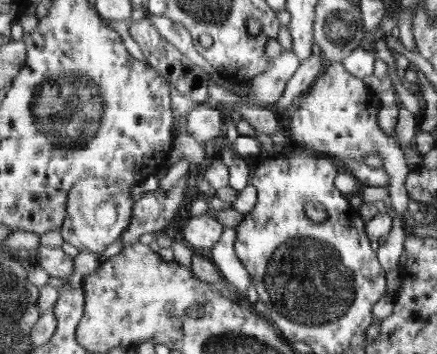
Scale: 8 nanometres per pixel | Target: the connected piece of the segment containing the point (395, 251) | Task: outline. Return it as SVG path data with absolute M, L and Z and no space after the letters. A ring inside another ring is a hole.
M329 64L326 70L317 77L314 86L303 96L299 104L289 110L287 133L302 148L315 150L323 156L334 160L363 160L365 154L373 152L383 162L383 169L388 176L388 198L395 211L392 218L392 230L377 248L377 260L385 269L398 268L397 260L403 252L403 241L407 236L403 230L403 217L408 213L408 196L405 190L405 176L409 170L399 143L385 135L377 124L378 105L377 94L372 94L365 88L360 78L351 76L340 64Z

